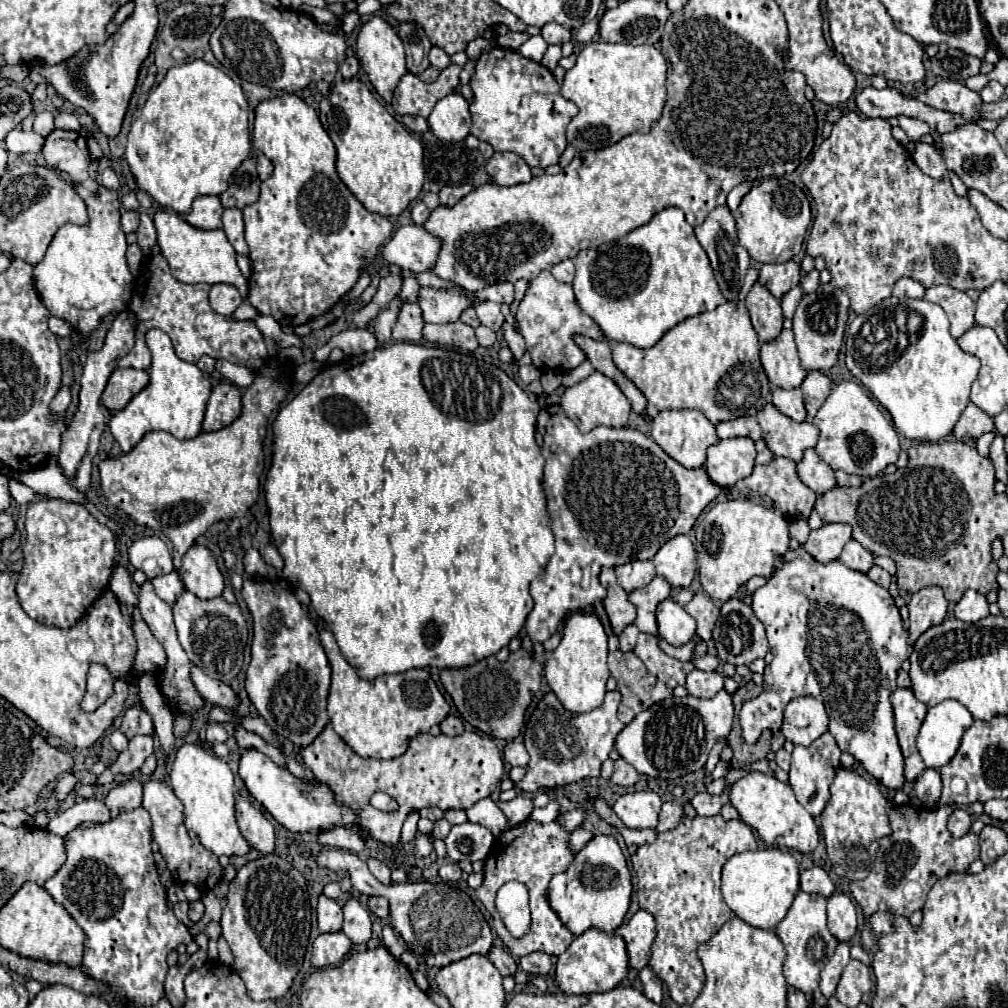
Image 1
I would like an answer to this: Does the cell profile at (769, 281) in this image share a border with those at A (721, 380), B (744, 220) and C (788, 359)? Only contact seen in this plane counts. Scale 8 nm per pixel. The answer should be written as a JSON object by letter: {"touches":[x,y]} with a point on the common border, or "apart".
{"A":{"touches":[759,273]},"B":{"touches":[776,263]},"C":"apart"}

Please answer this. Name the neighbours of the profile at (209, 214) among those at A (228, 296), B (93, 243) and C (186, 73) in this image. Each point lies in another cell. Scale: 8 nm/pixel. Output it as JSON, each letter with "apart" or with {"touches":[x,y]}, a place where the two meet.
{"A":"apart","B":"apart","C":{"touches":[195,198]}}

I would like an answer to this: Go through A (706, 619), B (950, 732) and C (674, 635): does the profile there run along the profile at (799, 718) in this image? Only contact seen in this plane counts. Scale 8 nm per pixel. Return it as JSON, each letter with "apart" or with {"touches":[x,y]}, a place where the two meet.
{"A":"apart","B":"apart","C":"apart"}

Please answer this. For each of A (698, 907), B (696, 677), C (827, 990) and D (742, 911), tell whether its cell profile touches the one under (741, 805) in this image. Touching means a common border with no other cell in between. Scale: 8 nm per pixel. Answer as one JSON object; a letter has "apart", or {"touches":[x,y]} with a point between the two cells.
{"A":{"touches":[745,823]},"B":"apart","C":"apart","D":{"touches":[780,848]}}

